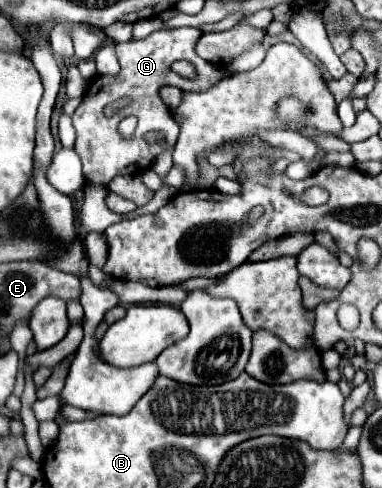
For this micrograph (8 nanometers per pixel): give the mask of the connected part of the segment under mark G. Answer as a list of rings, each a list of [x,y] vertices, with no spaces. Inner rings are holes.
[[[181,27],[181,29],[171,29],[171,31],[155,31],[141,41],[127,41],[127,43],[117,45],[121,73],[117,77],[111,77],[111,75],[95,77],[91,87],[87,89],[81,105],[73,113],[73,125],[77,131],[75,151],[79,153],[79,157],[83,161],[83,177],[85,177],[87,187],[89,185],[107,187],[113,181],[113,177],[117,177],[117,175],[141,173],[155,163],[155,157],[159,153],[175,147],[180,127],[170,110],[168,114],[168,108],[159,97],[159,89],[165,85],[173,85],[173,87],[179,87],[185,91],[199,91],[199,89],[205,91],[205,87],[209,89],[221,77],[227,75],[227,71],[223,71],[221,67],[215,67],[209,61],[203,61],[201,57],[197,57],[195,45],[197,45],[199,37],[201,37],[199,29]],[[175,61],[189,61],[195,67],[197,75],[193,79],[187,79],[187,77],[173,73],[171,63],[175,63]],[[125,97],[129,99],[129,105],[133,103],[133,107],[135,107],[133,117],[139,119],[135,135],[131,139],[121,137],[121,133],[117,131],[117,125],[121,123],[121,119],[103,119],[103,107],[107,107],[109,103],[115,103],[119,99],[125,99]],[[137,101],[141,101],[141,113],[137,109]],[[149,131],[159,131],[165,137],[163,143],[153,143],[153,145],[147,143],[145,133],[149,133]]]

